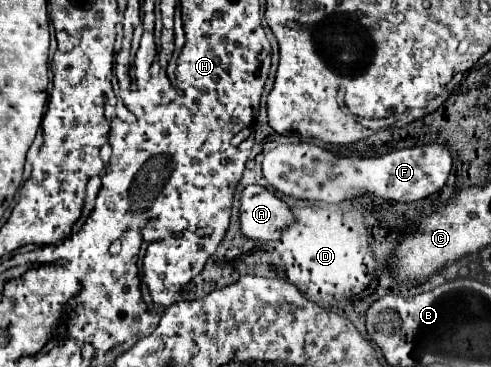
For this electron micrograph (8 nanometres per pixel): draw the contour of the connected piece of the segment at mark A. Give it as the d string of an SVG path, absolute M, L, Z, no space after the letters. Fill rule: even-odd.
M247 186L239 206L241 234L249 240L277 240L281 230L293 222L285 202L263 186Z

